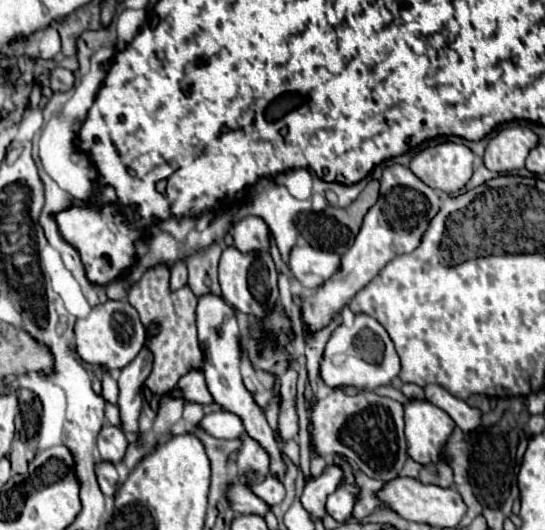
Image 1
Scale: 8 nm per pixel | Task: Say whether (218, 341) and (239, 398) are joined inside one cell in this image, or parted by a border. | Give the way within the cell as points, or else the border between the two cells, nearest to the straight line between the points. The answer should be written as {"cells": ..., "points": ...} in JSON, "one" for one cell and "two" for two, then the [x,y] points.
{"cells":"one","points":[[234,380]]}

